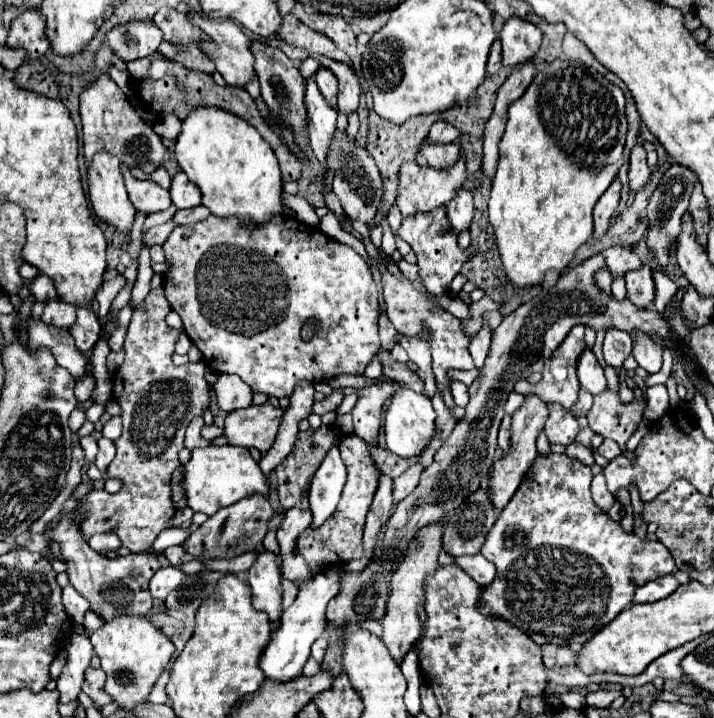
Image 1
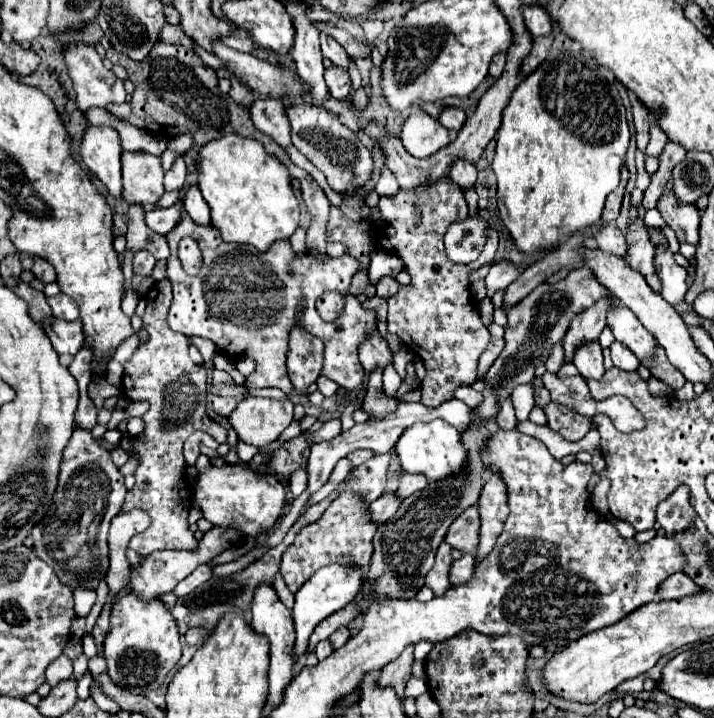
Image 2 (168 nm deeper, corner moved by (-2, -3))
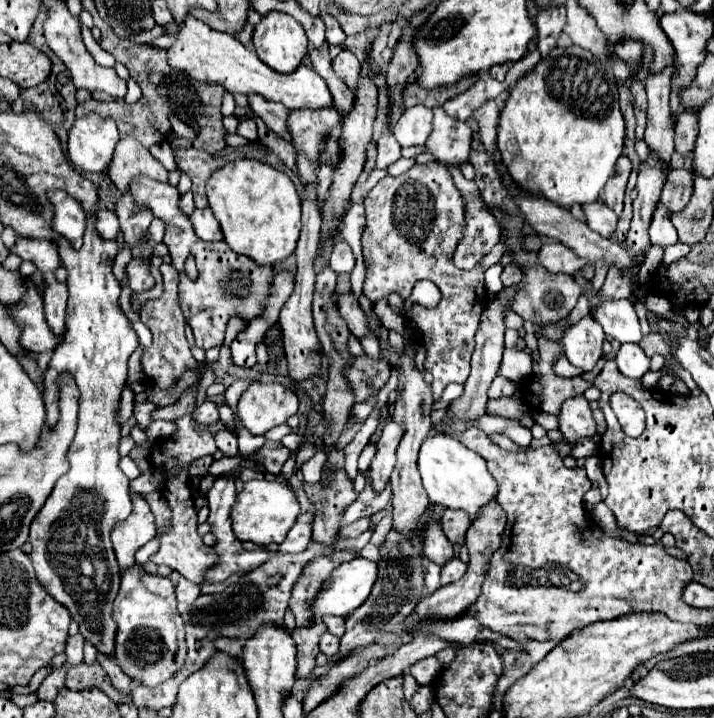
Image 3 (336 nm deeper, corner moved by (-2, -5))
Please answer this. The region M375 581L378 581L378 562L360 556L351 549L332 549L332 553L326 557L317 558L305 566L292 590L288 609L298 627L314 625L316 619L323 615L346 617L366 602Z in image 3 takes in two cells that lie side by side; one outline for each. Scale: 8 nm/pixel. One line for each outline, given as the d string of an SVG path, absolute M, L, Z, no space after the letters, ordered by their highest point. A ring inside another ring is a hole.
M332 549L332 553L326 557L317 558L305 566L301 577L298 578L298 582L295 583L292 590L290 605L288 607L298 627L314 625L317 618L310 611L311 603L318 597L323 583L326 582L327 577L330 577L335 568L338 568L343 562L352 560L358 555L359 553L351 549Z
M360 555L355 556L352 560L343 562L341 566L333 570L330 577L327 577L318 597L311 603L310 611L316 618L322 618L323 615L346 617L366 602L374 589L375 581L378 581L378 562Z

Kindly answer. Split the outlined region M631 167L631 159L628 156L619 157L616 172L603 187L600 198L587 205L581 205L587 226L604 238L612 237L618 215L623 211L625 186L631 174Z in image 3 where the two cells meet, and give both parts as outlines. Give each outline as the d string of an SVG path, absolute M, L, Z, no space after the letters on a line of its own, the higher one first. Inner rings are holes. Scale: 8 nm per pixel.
M622 155L616 162L616 172L611 177L605 187L603 187L602 200L610 206L618 215L621 215L624 207L625 186L627 186L629 175L631 174L631 159Z
M602 197L595 199L595 202L581 205L581 208L586 217L586 224L591 230L604 238L612 237L617 226L618 214L607 206Z

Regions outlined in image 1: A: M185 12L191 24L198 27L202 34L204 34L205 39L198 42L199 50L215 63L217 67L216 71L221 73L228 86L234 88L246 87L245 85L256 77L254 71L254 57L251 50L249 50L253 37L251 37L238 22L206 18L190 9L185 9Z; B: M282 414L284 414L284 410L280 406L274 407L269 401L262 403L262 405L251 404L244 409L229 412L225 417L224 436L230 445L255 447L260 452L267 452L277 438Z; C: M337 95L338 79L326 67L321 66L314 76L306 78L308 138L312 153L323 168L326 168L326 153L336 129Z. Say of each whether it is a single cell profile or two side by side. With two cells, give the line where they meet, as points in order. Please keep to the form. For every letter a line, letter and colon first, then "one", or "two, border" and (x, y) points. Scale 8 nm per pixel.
A: one
B: one
C: two, border (314, 75), (321, 96), (335, 108)

